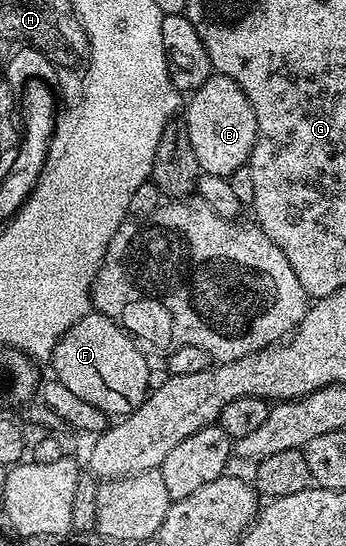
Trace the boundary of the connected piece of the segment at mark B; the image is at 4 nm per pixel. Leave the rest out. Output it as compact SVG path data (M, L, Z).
M217 72L211 73L210 78L189 95L184 114L185 110L188 140L192 140L192 152L196 152L201 173L229 178L236 168L249 163L258 135L256 112L252 112L252 104L236 80Z

